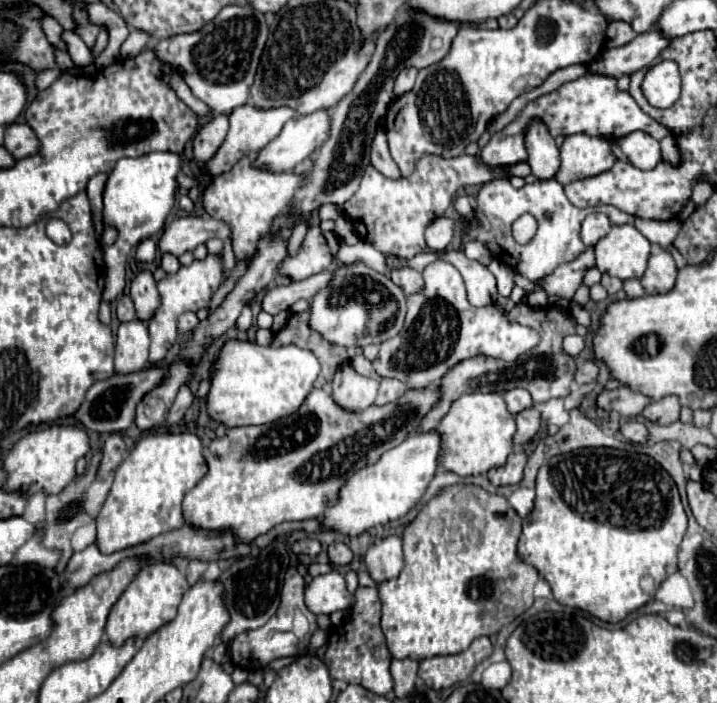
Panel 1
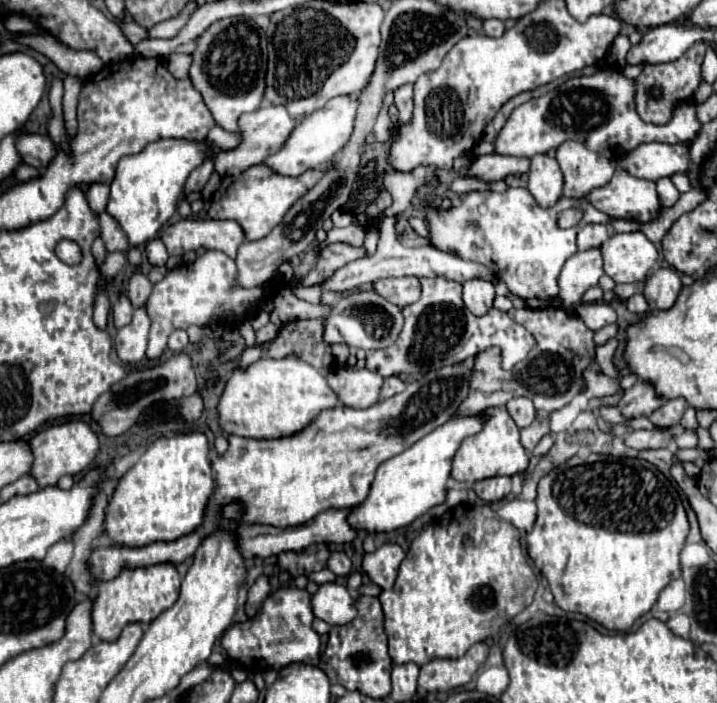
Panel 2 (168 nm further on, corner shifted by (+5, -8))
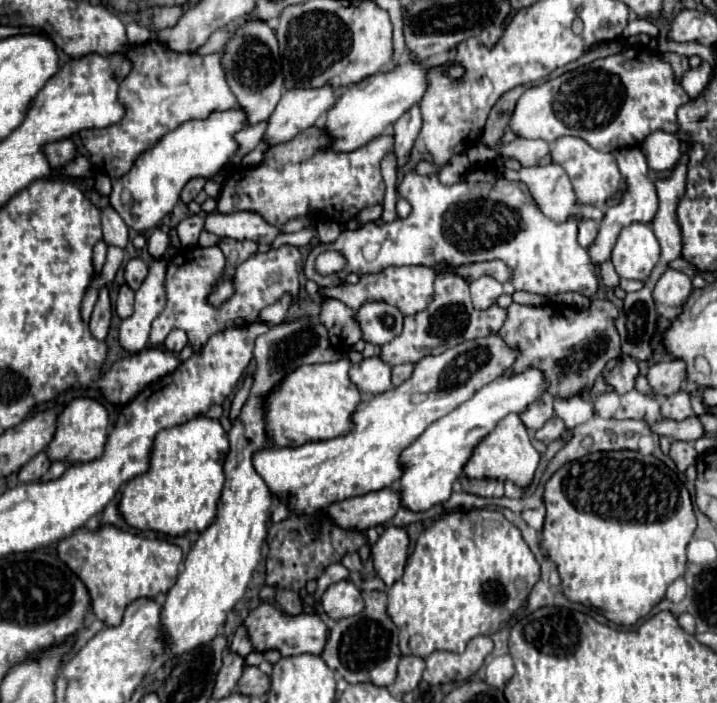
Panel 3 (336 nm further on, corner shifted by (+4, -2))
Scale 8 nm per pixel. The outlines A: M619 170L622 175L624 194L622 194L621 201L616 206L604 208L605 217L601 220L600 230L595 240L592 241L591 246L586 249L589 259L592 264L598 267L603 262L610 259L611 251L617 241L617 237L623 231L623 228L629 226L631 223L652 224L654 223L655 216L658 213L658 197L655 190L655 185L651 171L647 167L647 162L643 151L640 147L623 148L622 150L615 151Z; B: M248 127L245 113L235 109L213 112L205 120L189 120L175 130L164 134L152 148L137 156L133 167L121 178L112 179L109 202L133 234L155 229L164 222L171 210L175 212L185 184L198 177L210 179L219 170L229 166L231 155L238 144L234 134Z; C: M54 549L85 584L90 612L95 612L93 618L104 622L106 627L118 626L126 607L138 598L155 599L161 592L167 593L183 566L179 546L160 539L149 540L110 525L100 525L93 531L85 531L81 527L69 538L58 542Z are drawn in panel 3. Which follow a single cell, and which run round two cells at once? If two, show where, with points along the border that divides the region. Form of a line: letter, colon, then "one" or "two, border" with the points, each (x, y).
A: one
B: one
C: one

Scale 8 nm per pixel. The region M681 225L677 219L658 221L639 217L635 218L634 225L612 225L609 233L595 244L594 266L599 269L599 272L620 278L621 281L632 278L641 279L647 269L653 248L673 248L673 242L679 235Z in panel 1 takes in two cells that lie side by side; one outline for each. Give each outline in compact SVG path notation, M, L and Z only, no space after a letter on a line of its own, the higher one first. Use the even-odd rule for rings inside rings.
M636 217L634 221L635 228L657 248L673 248L681 225L677 219L658 221Z
M612 225L609 233L595 244L594 266L621 281L641 279L653 248L634 225Z

